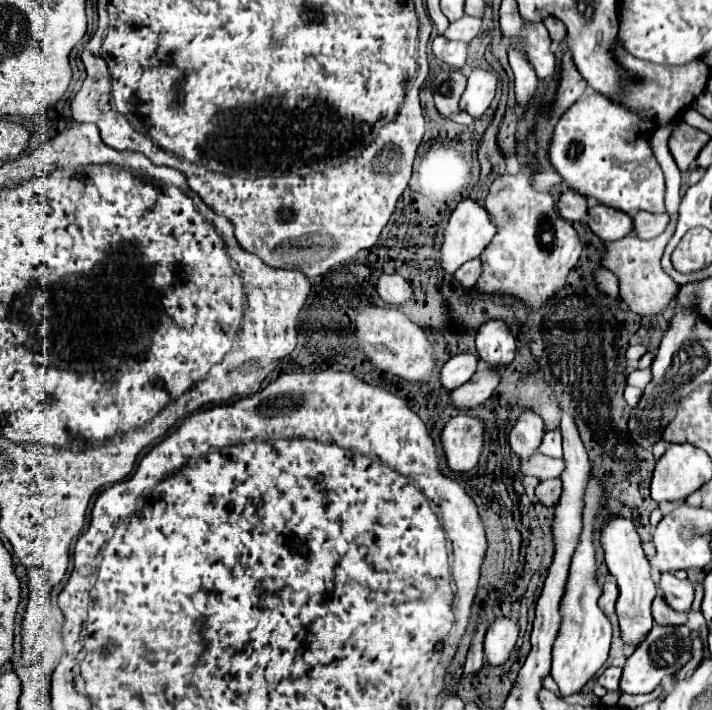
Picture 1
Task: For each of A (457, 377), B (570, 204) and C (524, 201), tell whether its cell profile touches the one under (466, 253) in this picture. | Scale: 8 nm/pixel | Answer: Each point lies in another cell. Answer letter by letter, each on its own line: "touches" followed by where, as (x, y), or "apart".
A: apart
B: apart
C: touches (493, 225)

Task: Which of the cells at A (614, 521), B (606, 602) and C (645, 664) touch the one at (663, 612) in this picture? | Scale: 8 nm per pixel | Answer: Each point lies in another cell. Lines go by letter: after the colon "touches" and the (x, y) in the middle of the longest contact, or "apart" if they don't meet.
A: touches (650, 608)
B: apart
C: touches (669, 626)

